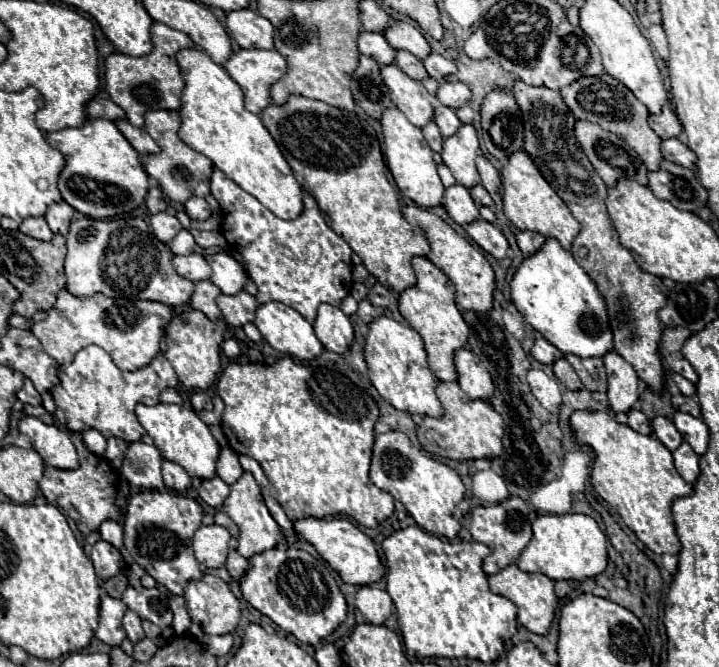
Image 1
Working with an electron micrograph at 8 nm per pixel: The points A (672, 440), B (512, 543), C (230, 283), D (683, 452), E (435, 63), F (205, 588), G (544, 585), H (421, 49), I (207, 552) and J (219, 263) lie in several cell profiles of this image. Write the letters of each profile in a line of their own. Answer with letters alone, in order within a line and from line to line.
A
B
C J
D
E
F
G
H
I

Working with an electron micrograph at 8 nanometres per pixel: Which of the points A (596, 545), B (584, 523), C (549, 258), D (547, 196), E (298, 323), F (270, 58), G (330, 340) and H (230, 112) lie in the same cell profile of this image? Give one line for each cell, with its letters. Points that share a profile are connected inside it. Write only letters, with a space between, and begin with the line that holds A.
A B
C
D
E
F
G
H

